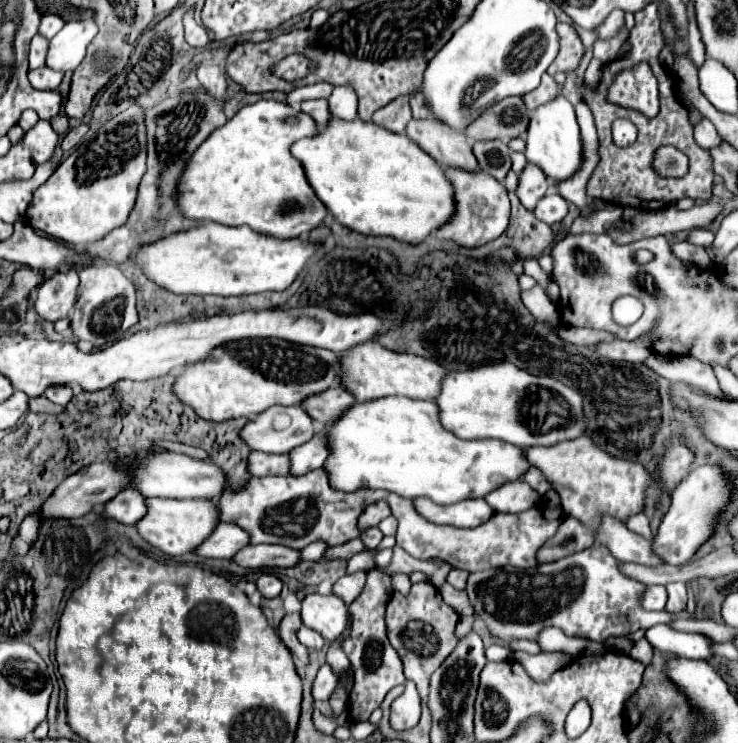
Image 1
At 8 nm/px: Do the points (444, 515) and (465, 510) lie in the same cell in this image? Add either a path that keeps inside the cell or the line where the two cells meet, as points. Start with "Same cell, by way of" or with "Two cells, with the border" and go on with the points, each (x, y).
Same cell, by way of (454, 512)

